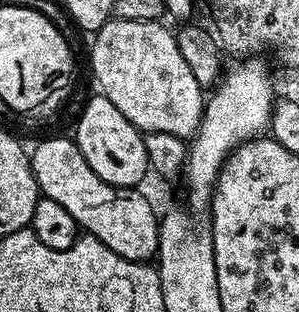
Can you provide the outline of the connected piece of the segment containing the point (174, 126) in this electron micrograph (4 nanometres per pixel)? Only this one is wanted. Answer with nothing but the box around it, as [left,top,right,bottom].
[92,18,206,138]

